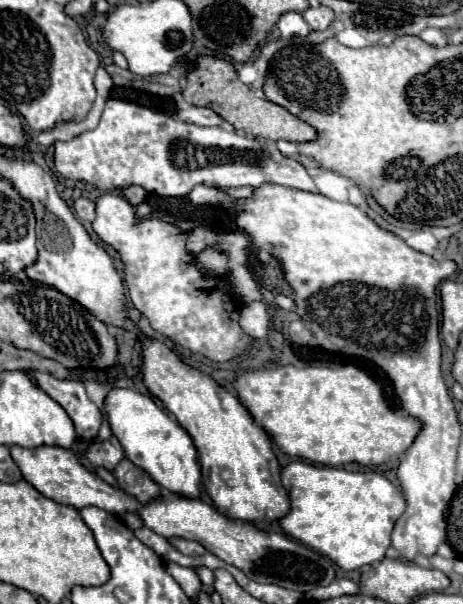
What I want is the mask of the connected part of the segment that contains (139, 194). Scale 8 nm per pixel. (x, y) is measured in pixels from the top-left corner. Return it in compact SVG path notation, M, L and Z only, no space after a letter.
M128 186L128 188L118 188L118 190L132 206L138 206L146 198L146 190L140 188L140 186Z

